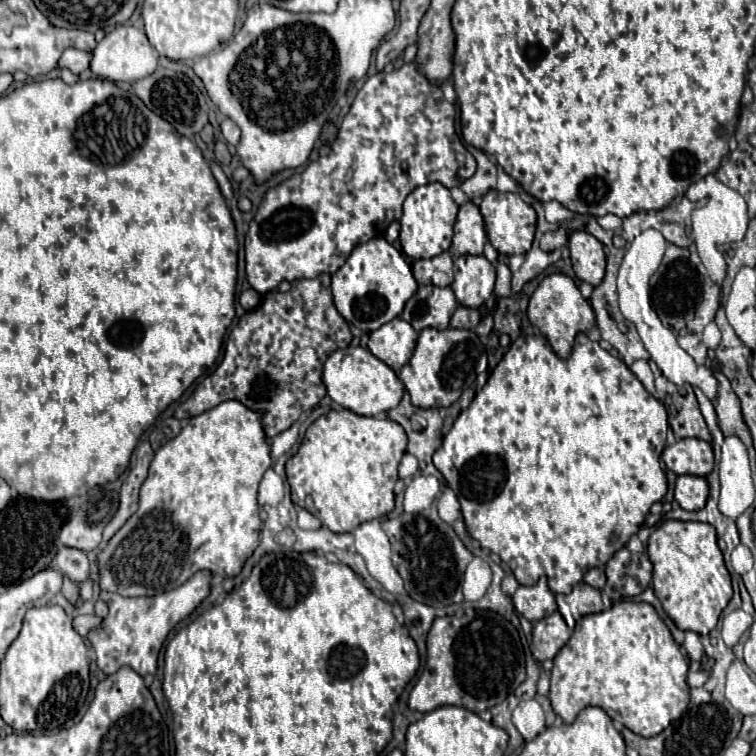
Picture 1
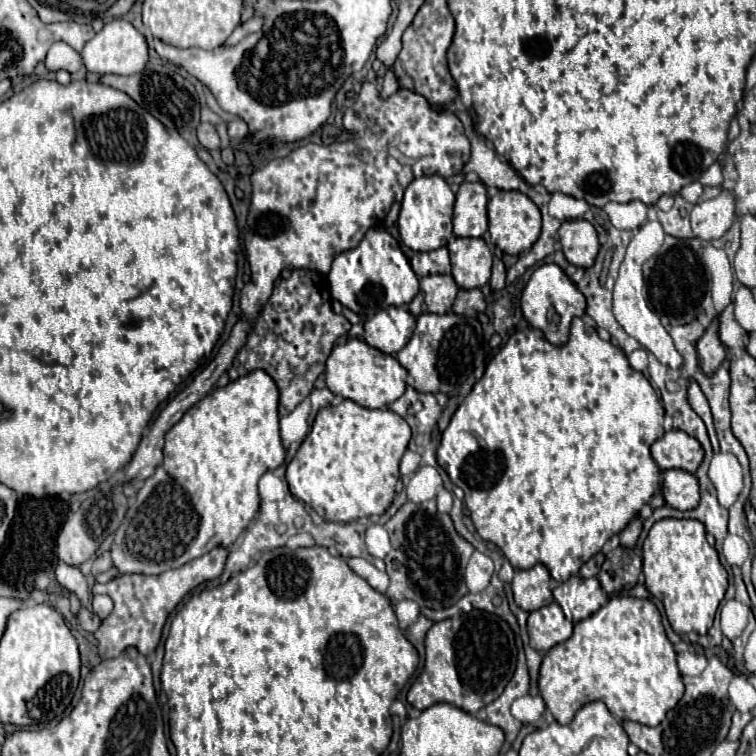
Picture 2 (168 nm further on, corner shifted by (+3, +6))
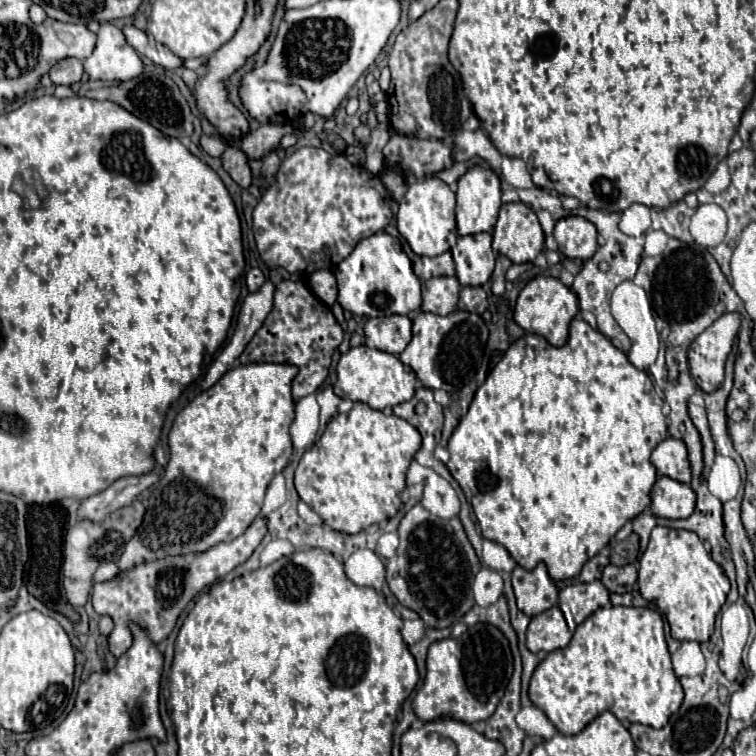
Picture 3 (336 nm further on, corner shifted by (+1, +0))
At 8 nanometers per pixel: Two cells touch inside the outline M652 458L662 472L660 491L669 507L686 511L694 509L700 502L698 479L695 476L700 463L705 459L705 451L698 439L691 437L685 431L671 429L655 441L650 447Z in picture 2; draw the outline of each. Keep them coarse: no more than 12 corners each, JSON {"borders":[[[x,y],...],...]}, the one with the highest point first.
{"borders":[[[674,428],[650,451],[662,473],[695,474],[705,459],[700,441]],[[688,471],[662,473],[669,507],[686,511],[700,502],[698,479]]]}

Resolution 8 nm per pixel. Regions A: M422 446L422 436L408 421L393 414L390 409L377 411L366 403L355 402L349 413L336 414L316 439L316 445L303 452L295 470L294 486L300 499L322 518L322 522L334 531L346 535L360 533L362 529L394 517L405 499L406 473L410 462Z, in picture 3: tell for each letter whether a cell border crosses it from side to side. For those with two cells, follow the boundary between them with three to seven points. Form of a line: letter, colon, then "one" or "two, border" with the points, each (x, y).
A: one

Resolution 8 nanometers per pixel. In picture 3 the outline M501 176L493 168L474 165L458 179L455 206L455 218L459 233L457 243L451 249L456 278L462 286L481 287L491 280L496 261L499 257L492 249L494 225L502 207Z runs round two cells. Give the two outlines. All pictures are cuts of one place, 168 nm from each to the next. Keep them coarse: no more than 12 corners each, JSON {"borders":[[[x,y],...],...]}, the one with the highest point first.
{"borders":[[[474,165],[458,179],[459,236],[492,232],[501,176]],[[493,235],[458,236],[451,249],[462,286],[491,280]]]}

